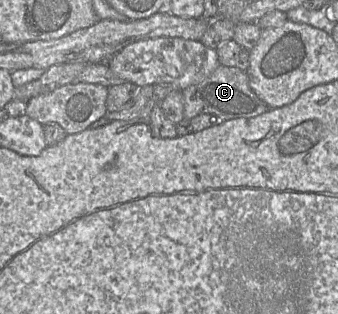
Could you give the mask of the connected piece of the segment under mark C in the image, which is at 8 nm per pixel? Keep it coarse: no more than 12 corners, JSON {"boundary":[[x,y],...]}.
{"boundary":[[219,65],[181,91],[184,119],[224,121],[269,107],[237,66]]}

